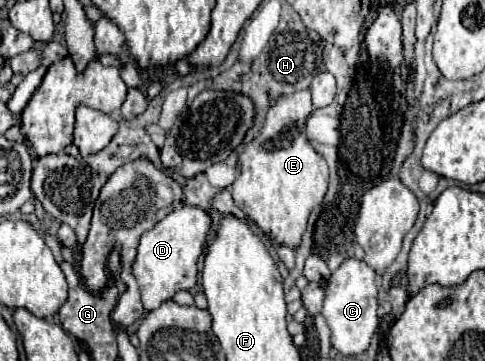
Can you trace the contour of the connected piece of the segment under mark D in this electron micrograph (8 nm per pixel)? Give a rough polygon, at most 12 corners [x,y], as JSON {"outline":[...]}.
{"outline":[[181,206],[141,236],[145,312],[197,284],[211,218]]}

